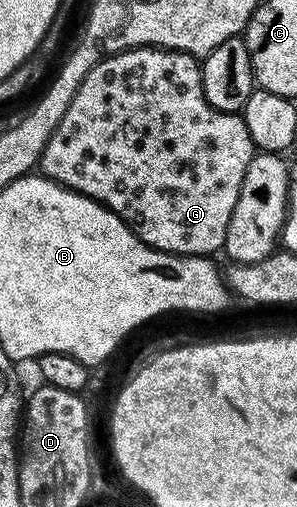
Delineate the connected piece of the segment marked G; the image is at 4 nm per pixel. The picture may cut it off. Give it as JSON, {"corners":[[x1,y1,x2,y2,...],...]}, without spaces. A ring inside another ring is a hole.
{"corners":[[128,48,125,52,100,60,79,86,75,98,71,98,71,106,67,106,67,114,63,114,59,126,55,126,55,134,51,134,41,155,40,171,55,183,97,200,104,208,112,210,144,244,155,250,171,252,175,256,208,257,213,254,209,252,220,253,225,246,227,226,231,226,231,214,235,214,235,202,239,202,239,190,243,190,243,177,247,175,247,166,251,166,255,147,251,134,247,134,244,115,220,112,211,106,211,102,207,102,201,74,202,65,198,57,186,52,175,52,171,48]]}

